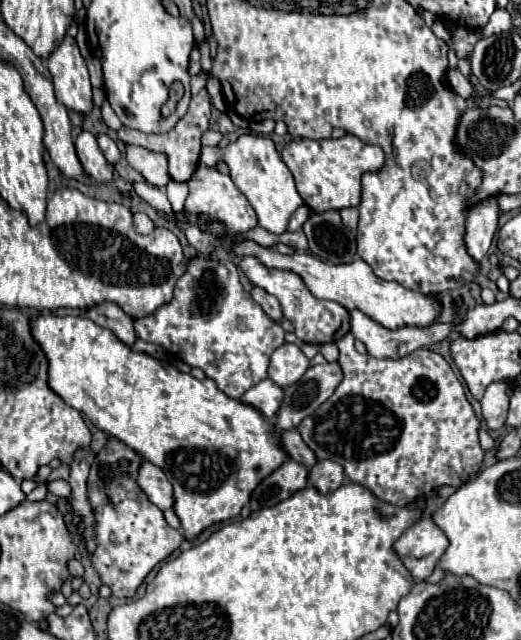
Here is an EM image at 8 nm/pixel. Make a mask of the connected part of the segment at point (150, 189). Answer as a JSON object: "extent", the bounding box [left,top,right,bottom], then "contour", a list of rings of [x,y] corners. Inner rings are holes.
{"extent":[133,181,171,217],"contour":[[[135,181],[135,183],[133,183],[133,189],[135,189],[135,193],[137,193],[143,201],[147,201],[147,203],[149,203],[157,213],[161,213],[163,217],[167,217],[167,215],[171,213],[171,209],[169,209],[171,203],[169,203],[165,191],[157,189],[157,187],[153,187],[153,185],[145,183],[145,181]]]}

